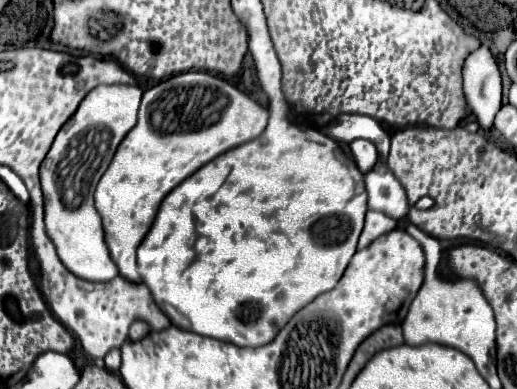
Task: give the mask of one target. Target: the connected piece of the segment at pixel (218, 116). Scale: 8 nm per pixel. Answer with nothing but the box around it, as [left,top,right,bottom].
[95,72,269,282]

